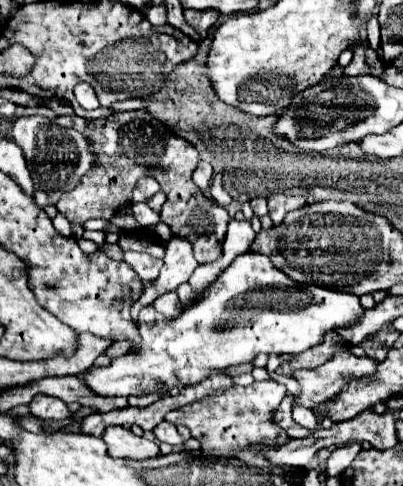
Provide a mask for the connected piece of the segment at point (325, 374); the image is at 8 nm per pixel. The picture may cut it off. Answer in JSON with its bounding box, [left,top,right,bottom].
[295,351,379,407]

